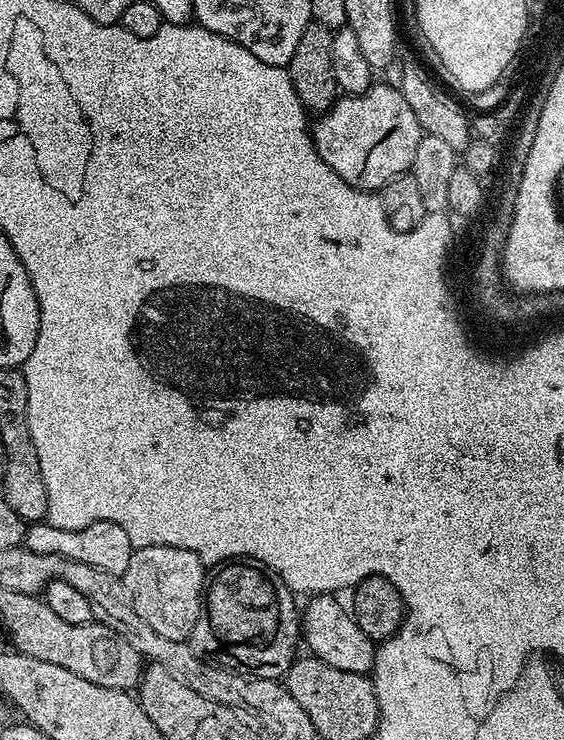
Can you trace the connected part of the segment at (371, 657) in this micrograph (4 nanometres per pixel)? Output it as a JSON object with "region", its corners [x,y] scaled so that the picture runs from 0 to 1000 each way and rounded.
{"region":[[[560,803],[551,807],[553,811],[546,818],[535,822],[535,865],[546,869],[546,876],[559,891],[578,895],[585,900],[592,900],[599,905],[613,905],[615,908],[635,908],[652,911],[660,907],[660,897],[667,893],[668,872],[649,857],[642,857],[642,851],[631,845],[631,839],[624,836],[619,823],[610,822],[596,812],[598,807],[589,803]]]}

